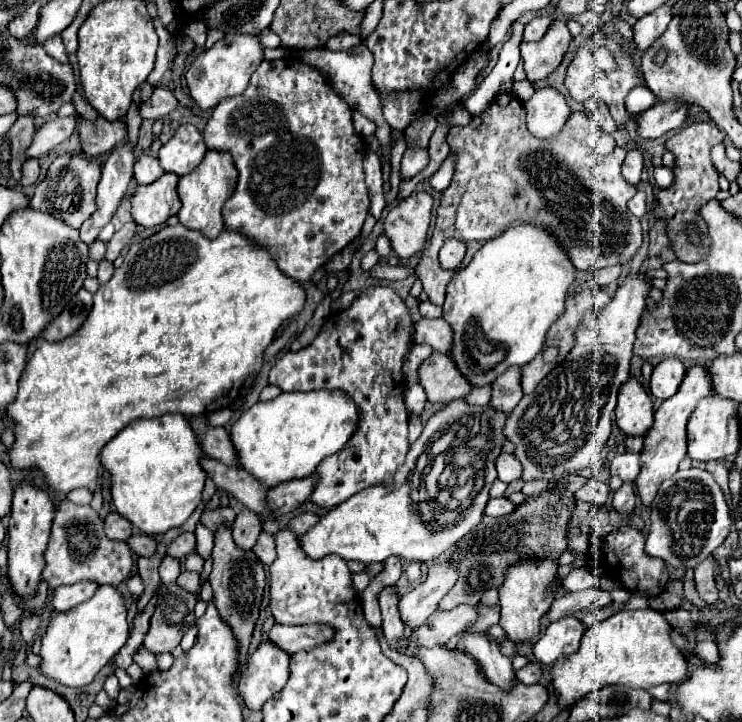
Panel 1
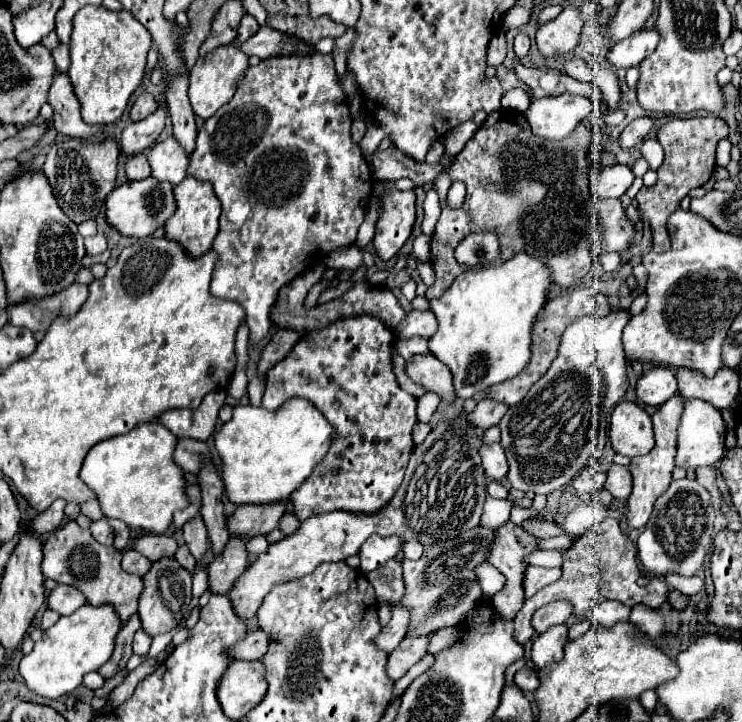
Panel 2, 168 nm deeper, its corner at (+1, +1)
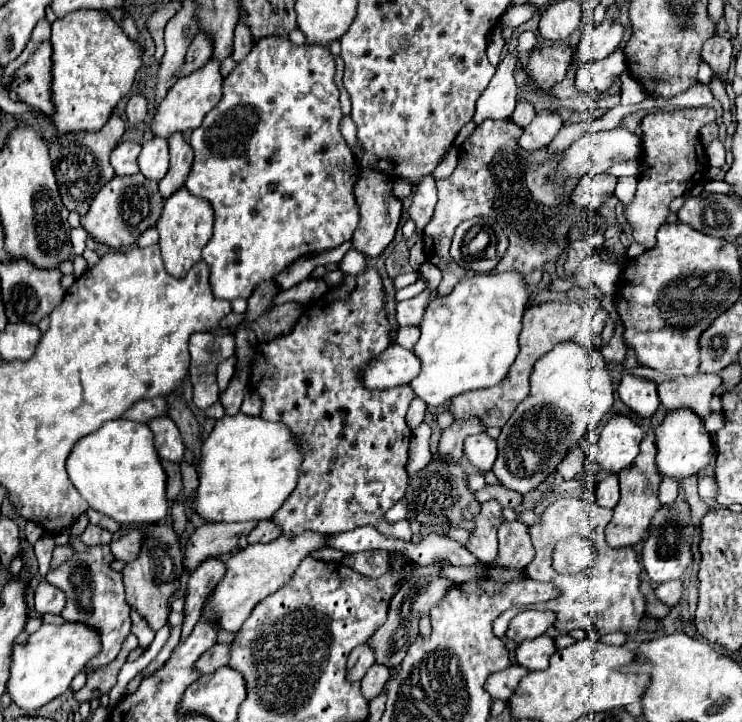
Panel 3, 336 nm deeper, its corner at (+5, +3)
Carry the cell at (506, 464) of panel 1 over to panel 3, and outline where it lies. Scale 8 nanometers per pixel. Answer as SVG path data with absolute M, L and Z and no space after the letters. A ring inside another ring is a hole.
M477 433L465 439L465 457L483 473L491 471L497 459L497 445L487 433Z

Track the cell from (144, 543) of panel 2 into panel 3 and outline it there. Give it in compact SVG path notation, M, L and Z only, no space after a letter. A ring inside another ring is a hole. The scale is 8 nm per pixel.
M141 527L133 529L131 533L111 541L111 551L115 555L115 559L121 559L125 563L131 563L139 557L141 553L141 545L143 545L143 539L145 539L145 533Z

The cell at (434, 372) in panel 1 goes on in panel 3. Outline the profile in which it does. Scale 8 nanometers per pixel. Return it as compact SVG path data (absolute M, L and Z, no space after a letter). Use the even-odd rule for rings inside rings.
M389 345L387 351L371 361L365 369L365 387L369 389L389 389L397 385L411 383L419 375L421 361L415 357L413 351L403 349L401 345Z

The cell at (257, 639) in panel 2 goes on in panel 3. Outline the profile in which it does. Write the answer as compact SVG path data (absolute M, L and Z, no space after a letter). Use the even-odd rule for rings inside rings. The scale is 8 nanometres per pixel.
M217 643L213 645L211 649L207 649L199 661L197 661L197 669L201 673L213 673L217 671L219 667L227 665L231 659L231 645L229 643Z

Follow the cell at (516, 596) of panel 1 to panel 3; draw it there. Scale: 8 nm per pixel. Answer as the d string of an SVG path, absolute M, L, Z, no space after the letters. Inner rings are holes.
M487 501L481 505L481 511L475 517L475 531L471 533L471 541L467 543L467 549L479 557L479 561L495 561L499 555L497 549L497 529L503 521L499 501Z

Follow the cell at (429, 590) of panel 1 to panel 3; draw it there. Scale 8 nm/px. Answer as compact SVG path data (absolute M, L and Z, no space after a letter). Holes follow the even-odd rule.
M365 641L359 647L355 647L349 655L349 665L347 665L347 675L355 681L355 679L363 679L363 675L367 673L367 669L375 663L375 649Z

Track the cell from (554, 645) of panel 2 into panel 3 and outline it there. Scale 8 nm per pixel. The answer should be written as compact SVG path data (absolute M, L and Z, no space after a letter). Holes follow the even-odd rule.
M539 635L535 639L523 641L515 651L515 659L519 665L537 671L549 667L549 659L555 651L557 651L555 639L551 639L549 635Z

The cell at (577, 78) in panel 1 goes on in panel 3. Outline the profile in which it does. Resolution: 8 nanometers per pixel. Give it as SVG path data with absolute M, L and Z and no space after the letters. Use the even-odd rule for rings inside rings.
M551 45L537 51L531 51L529 57L529 71L533 73L535 81L541 89L549 91L557 81L565 77L571 67L573 53L567 45Z

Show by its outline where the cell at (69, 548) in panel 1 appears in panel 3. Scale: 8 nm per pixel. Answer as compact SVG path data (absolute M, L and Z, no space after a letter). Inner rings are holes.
M95 545L95 547L87 547L85 553L75 551L65 563L61 563L57 569L49 569L47 573L47 581L63 589L67 595L67 605L61 613L63 619L85 623L89 627L95 627L101 633L103 649L99 657L91 661L91 665L87 665L85 671L113 661L121 649L123 639L131 633L131 607L127 605L127 599L125 599L123 575L111 567L113 561L115 557L109 545Z

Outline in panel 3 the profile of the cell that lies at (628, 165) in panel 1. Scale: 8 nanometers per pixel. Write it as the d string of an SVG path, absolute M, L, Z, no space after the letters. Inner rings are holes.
M599 173L599 175L585 175L577 183L577 187L571 193L571 201L577 207L585 209L601 209L607 201L609 195L613 195L617 187L617 177L609 173Z

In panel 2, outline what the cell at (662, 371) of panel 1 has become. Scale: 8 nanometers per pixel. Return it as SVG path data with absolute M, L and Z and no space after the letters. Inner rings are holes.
M653 367L647 373L641 375L637 381L635 393L637 397L651 407L663 405L667 399L671 399L677 391L677 379L675 373L667 367Z

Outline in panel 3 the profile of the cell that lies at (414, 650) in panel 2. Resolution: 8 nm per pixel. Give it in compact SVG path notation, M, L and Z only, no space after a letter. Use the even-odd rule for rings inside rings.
M377 663L365 673L365 677L361 679L361 685L363 685L363 695L369 701L381 693L385 681L389 679L389 673L391 669L387 665L377 665Z

